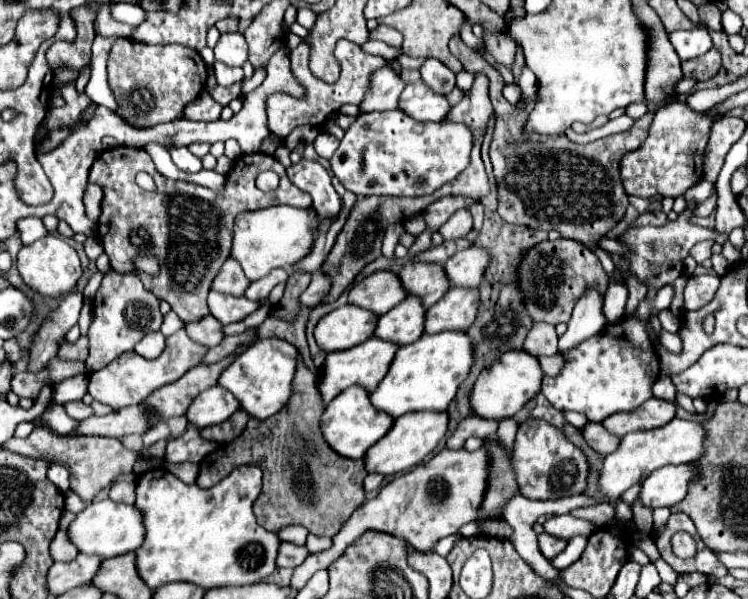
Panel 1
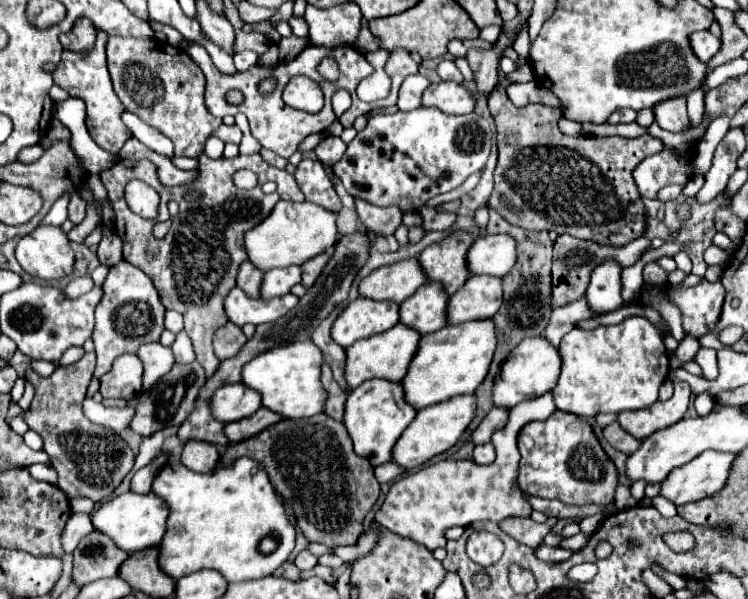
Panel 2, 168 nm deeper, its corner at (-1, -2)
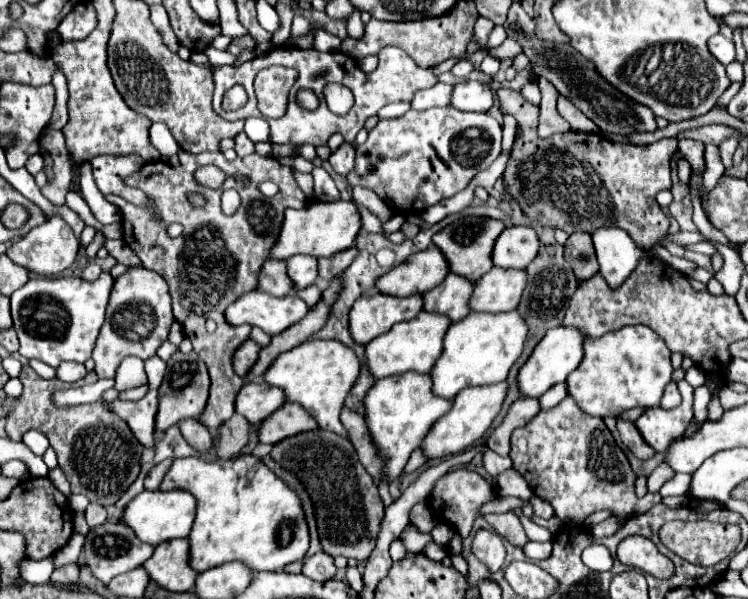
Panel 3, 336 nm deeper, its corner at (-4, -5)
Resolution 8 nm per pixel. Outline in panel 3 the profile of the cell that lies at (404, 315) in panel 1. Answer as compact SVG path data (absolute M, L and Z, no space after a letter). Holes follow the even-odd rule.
M450 272L442 284L424 294L424 310L446 314L452 322L458 322L470 312L468 302L472 292L474 282Z

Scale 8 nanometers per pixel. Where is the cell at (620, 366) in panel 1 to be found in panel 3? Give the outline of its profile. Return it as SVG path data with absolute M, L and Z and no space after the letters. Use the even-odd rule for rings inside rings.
M624 326L600 338L586 338L584 360L568 376L568 394L592 416L620 416L624 410L660 404L664 386L672 378L670 350L664 340L648 326Z

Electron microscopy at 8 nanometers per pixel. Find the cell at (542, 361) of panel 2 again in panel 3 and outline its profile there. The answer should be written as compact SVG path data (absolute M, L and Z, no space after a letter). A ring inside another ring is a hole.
M576 326L552 328L552 332L548 332L548 336L544 336L544 340L540 340L540 344L534 348L528 362L520 368L520 374L518 374L520 392L524 396L540 398L556 382L564 382L568 374L574 372L584 358L584 338L586 336Z

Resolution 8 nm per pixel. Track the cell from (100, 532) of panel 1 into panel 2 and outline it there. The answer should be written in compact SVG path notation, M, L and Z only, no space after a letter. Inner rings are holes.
M123 493L119 497L113 497L111 501L105 501L97 511L91 513L91 523L95 531L109 535L109 539L127 553L155 547L159 539L165 533L165 519L167 519L167 505L153 493L137 495L137 493Z

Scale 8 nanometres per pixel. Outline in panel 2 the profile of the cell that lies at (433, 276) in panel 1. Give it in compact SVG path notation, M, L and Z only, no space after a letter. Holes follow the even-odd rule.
M457 231L443 243L431 245L419 255L419 265L427 281L441 283L449 297L467 281L469 271L465 267L465 253L471 243L471 235Z

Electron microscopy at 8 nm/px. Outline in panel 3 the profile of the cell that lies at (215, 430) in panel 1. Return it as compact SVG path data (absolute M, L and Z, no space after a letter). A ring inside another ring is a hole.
M290 402L260 424L260 442L274 446L288 436L296 436L300 432L310 432L316 428L318 422L300 404Z

